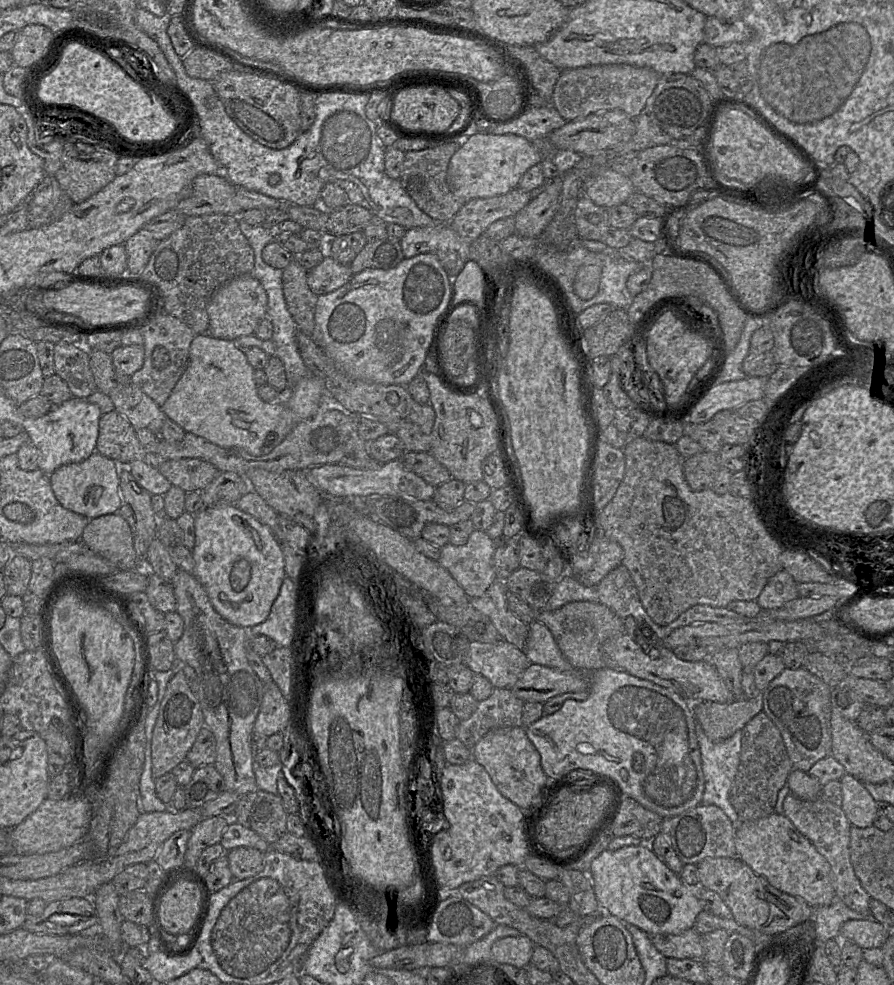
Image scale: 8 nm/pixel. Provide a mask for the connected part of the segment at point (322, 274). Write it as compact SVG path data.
M326 256L320 264L307 271L307 284L315 295L320 296L344 286L352 276L349 265L342 265Z

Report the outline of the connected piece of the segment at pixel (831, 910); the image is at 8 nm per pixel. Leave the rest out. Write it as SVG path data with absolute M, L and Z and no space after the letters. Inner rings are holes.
M836 899L831 905L812 907L812 923L815 937L819 943L829 939L839 939L840 928L848 920L861 920L872 918L869 914L861 914L849 908L844 902Z

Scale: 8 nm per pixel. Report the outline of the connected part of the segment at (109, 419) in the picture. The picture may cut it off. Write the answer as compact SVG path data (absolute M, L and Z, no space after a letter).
M116 410L101 415L95 449L120 464L148 459L136 437L135 428Z

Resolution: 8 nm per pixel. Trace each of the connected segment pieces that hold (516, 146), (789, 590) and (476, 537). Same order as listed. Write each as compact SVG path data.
M477 133L461 141L460 147L451 157L447 183L454 195L466 202L475 198L494 197L518 187L523 174L541 161L542 154L524 137Z
M784 569L777 572L767 582L757 603L761 609L777 609L784 606L789 601L799 597L797 582Z
M474 530L466 544L456 546L447 543L440 547L438 562L463 588L469 599L481 597L498 580L492 559L496 548L497 541L492 540L485 531Z

